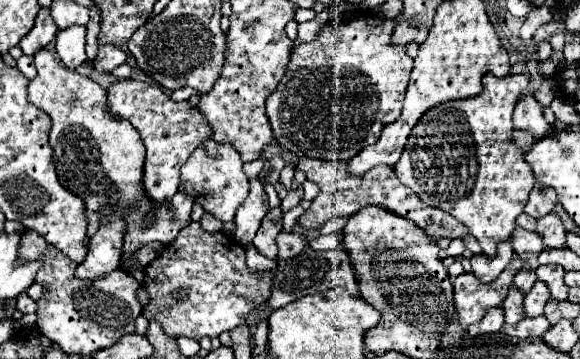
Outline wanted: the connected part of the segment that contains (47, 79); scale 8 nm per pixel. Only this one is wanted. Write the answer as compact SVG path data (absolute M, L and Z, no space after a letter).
M47 49L35 53L35 67L37 77L29 81L29 101L51 117L49 143L53 149L53 163L59 183L73 195L81 197L91 211L101 211L105 205L125 211L129 225L129 233L125 235L123 243L125 255L151 241L171 243L177 233L191 223L193 197L177 193L171 203L155 209L155 225L143 229L141 223L145 211L149 211L149 201L141 189L145 147L137 135L137 129L103 109L103 101L107 99L103 87L99 87L93 79L67 69Z

